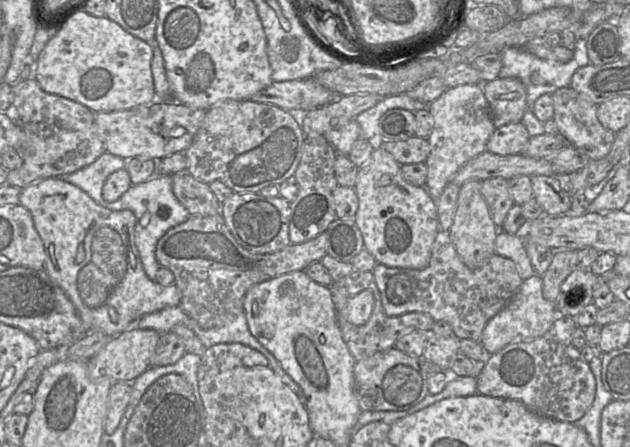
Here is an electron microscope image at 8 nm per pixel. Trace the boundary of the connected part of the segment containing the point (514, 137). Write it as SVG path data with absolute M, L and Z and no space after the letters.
M509 123L495 128L486 150L497 155L521 154L530 139L526 127L521 123Z

